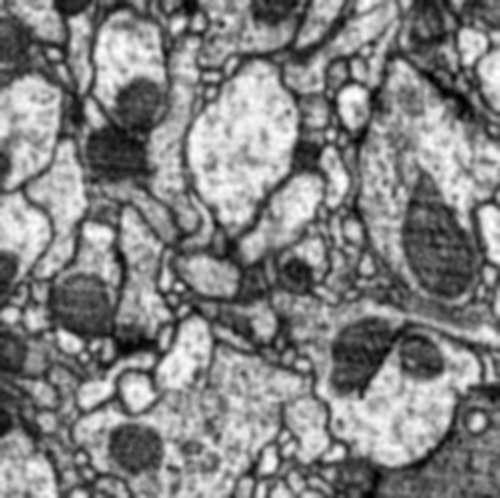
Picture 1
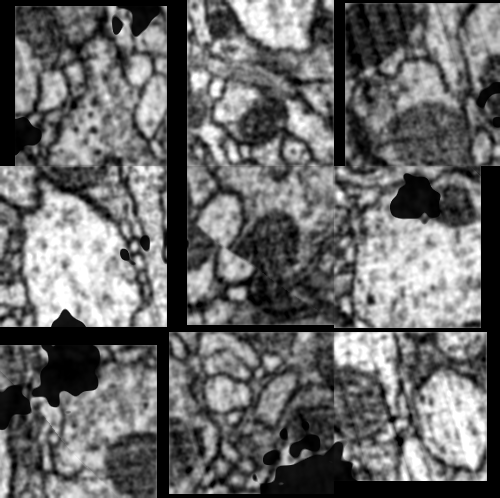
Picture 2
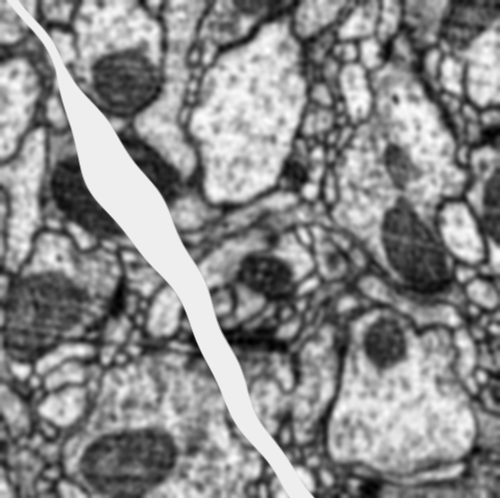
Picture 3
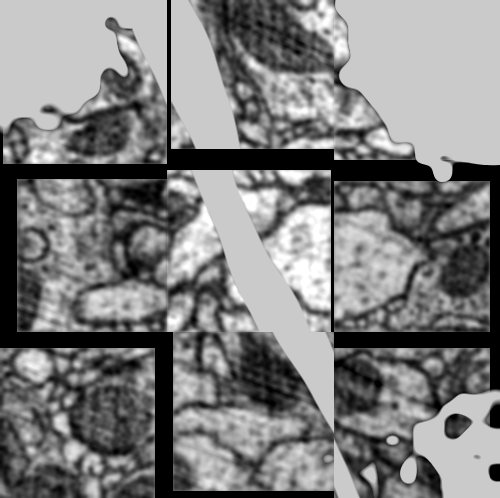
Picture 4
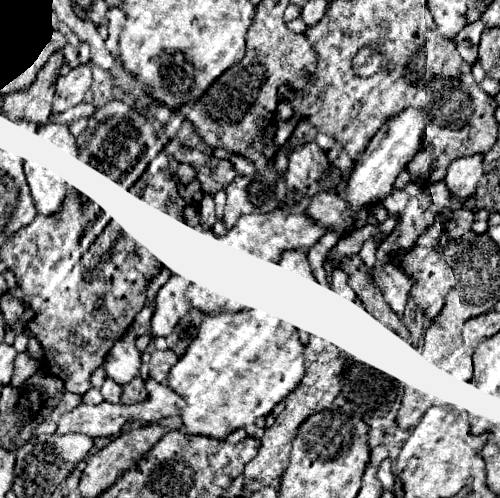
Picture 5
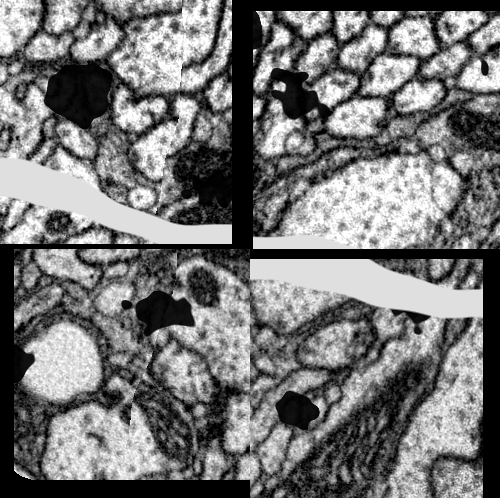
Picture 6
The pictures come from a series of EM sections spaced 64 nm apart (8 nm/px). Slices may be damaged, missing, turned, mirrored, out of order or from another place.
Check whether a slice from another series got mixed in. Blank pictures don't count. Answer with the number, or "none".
6

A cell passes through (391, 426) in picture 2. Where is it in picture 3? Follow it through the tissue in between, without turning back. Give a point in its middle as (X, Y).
(55, 116)

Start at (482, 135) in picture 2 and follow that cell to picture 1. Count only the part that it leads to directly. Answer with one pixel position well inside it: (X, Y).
(37, 319)

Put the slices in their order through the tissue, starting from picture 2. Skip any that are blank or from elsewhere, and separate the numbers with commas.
2, 3, 4, 5, 1

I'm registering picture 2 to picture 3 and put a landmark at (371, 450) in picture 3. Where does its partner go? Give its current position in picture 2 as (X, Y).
(456, 313)

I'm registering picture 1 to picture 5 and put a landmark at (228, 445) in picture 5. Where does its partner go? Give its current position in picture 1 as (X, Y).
(230, 52)

